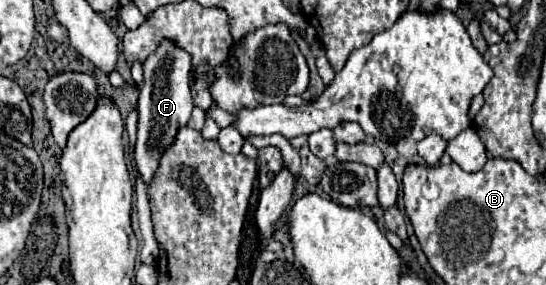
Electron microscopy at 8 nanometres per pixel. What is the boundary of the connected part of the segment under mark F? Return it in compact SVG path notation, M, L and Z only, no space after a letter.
M162 40L144 62L144 84L140 86L138 100L138 142L134 158L146 184L152 180L160 152L164 152L172 144L172 138L176 136L178 128L186 126L190 120L190 112L194 108L188 88L190 66L192 56L186 50L178 48L172 40Z

